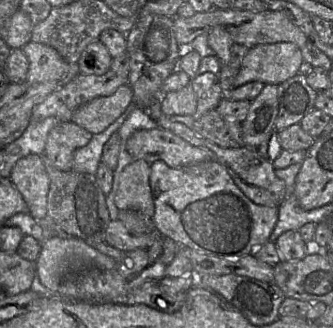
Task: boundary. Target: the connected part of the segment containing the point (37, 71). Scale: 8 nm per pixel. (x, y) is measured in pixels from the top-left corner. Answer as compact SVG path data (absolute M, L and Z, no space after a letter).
M29 42L22 50L29 62L27 83L57 81L69 70L69 63L48 45Z

